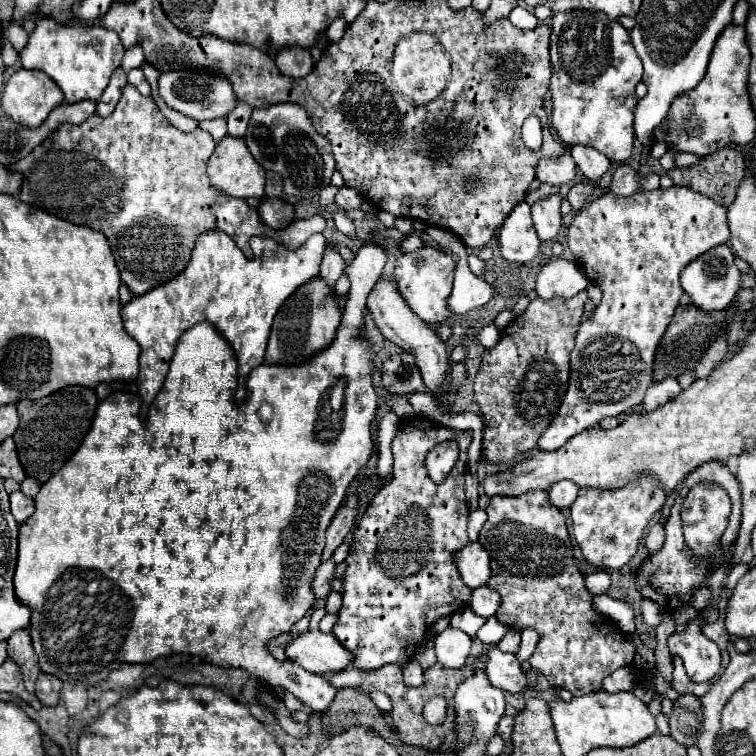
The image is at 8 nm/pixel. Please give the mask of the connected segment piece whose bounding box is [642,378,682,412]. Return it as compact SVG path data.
M666 378L666 380L662 380L662 382L654 382L654 384L648 388L648 392L646 392L646 398L644 398L644 402L642 402L642 408L644 408L646 412L652 412L652 410L656 410L658 406L666 404L668 400L676 398L680 392L682 392L682 388L678 386L676 378Z

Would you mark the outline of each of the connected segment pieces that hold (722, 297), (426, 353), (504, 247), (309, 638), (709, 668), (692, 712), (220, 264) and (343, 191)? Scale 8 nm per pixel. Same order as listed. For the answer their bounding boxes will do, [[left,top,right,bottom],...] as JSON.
[[680,244,740,310],[368,278,448,394],[498,202,540,264],[286,610,352,674],[668,616,720,682],[668,694,702,746],[122,230,326,406],[336,186,364,210]]

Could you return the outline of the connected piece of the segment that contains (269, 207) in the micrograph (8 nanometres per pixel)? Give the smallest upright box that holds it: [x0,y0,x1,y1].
[258,198,294,230]

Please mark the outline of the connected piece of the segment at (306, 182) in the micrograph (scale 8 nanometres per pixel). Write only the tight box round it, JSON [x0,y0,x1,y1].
[244,102,334,198]

